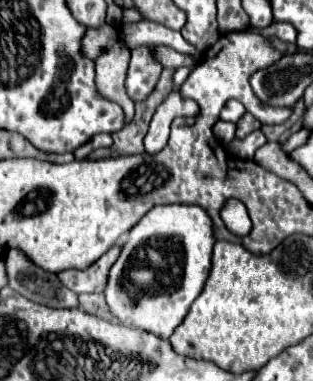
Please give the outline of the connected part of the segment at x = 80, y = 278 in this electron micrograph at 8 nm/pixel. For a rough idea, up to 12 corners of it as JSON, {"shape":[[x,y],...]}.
{"shape":[[117,241],[91,267],[67,269],[59,281],[73,293],[101,293],[117,261]]}

